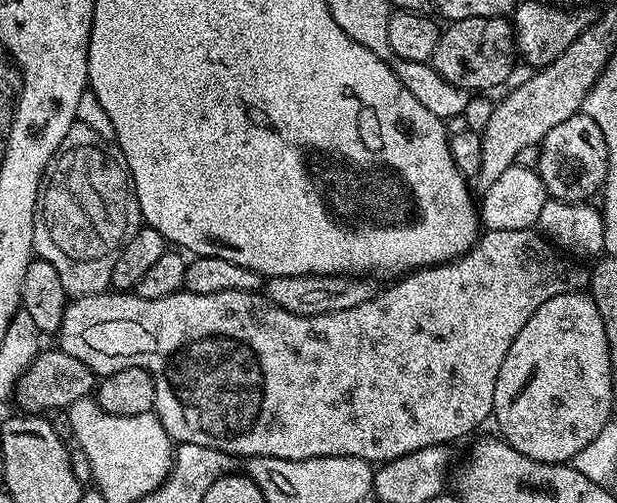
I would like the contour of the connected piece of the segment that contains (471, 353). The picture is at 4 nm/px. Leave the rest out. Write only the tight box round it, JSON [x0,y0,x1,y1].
[59,229,590,463]

